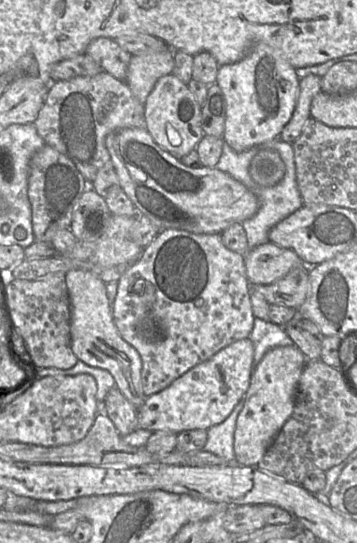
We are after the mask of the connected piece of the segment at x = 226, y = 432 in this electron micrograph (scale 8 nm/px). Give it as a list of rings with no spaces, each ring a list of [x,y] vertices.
[[[245,395],[234,407],[230,415],[220,424],[207,430],[207,441],[203,451],[211,452],[224,458],[229,463],[235,463],[234,434],[238,415],[244,407]]]

